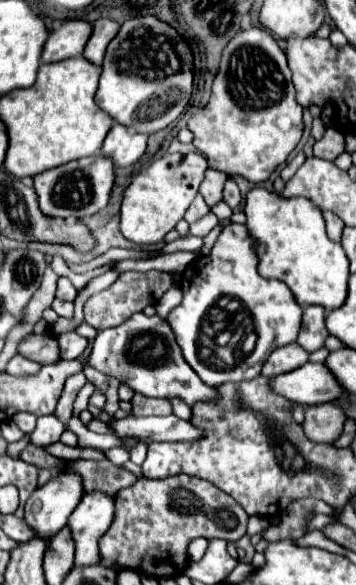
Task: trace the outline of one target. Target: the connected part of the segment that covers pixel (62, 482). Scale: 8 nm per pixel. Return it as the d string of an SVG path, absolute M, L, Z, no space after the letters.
M63 471L37 487L25 503L25 521L37 537L51 539L83 497L83 479L75 471Z

